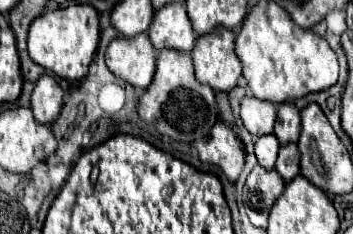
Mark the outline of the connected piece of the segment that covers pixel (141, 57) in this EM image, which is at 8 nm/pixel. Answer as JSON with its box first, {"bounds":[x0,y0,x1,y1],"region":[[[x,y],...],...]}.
{"bounds":[105,33,157,89],"region":[[[147,33],[135,35],[131,39],[113,39],[105,57],[109,71],[137,89],[147,89],[153,81],[157,57]]]}

